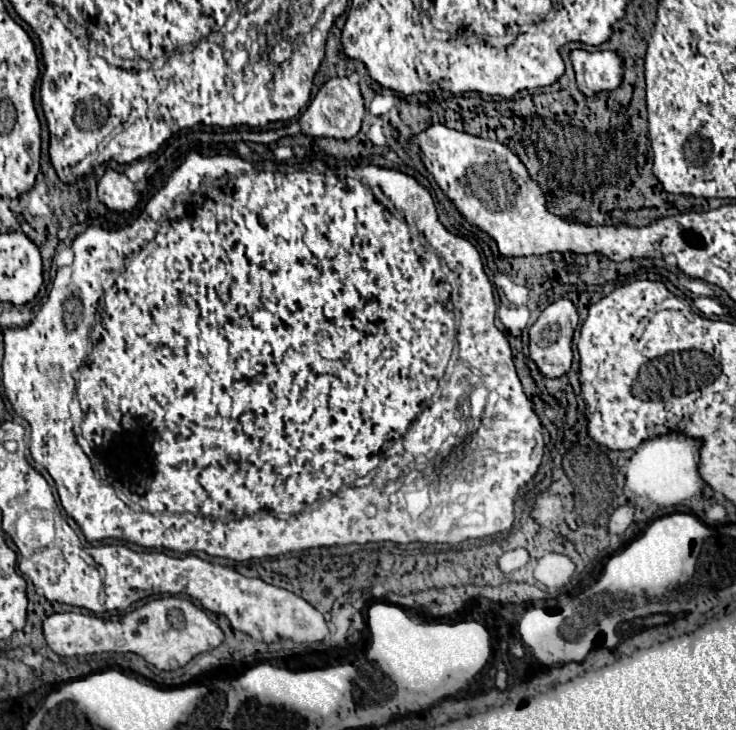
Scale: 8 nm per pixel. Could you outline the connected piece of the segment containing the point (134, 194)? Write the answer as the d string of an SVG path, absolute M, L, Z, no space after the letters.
M109 168L99 180L97 194L107 208L117 212L131 210L139 200L139 192L135 184L123 172L117 172L113 168Z

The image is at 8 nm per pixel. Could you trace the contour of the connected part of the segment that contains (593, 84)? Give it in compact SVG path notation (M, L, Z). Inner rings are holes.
M571 52L575 78L583 94L595 94L601 90L613 90L621 84L623 66L615 52Z

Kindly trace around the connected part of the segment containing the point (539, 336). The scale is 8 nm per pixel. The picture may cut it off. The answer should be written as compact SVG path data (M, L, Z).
M561 298L549 304L541 312L537 322L529 328L531 358L535 360L535 364L547 378L557 378L569 372L571 362L573 362L573 332L577 328L577 322L579 322L579 314L577 314L575 304L569 298Z

